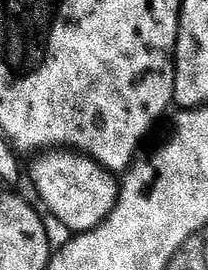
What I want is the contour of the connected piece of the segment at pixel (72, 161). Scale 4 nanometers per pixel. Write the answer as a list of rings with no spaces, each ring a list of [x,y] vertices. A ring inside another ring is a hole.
[[[50,150],[42,156],[30,168],[30,180],[42,199],[41,207],[51,212],[66,228],[71,228],[71,233],[90,232],[96,225],[104,223],[118,200],[119,181],[111,173],[107,172],[101,164],[91,160],[85,154],[79,154],[74,150]]]

